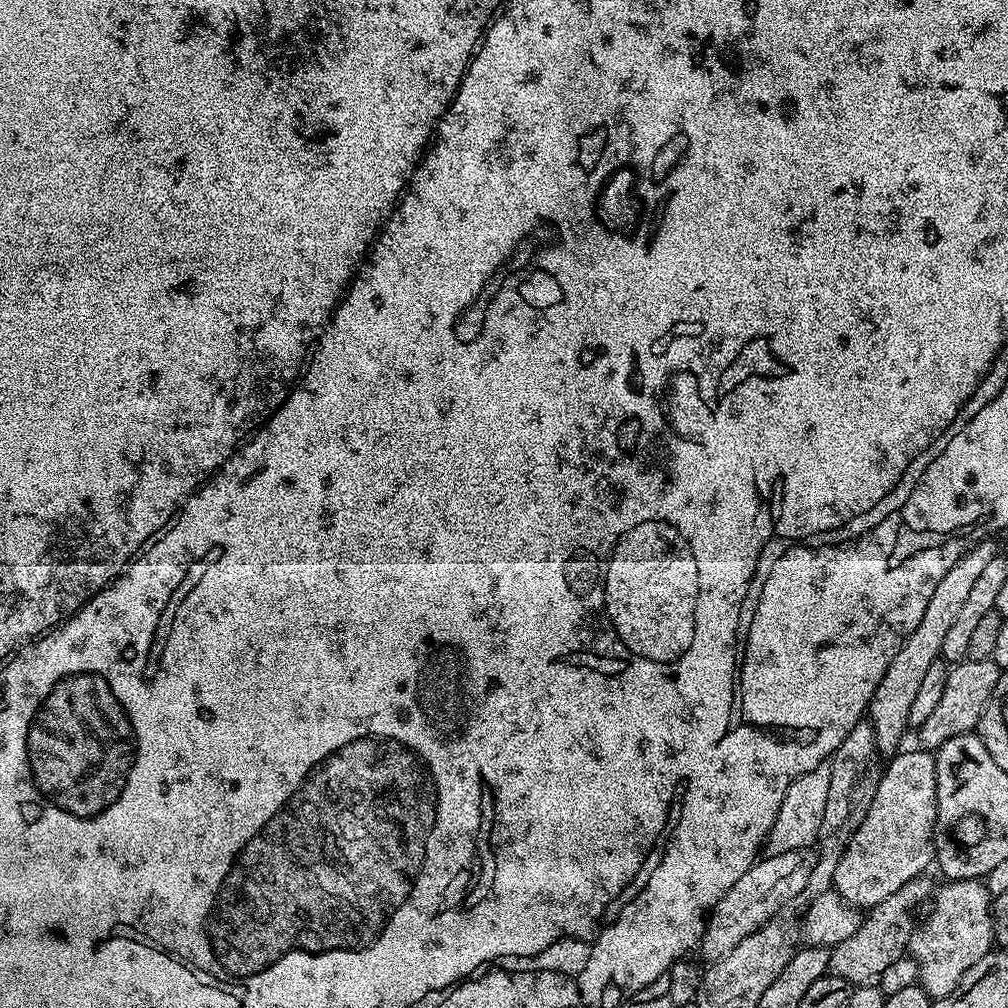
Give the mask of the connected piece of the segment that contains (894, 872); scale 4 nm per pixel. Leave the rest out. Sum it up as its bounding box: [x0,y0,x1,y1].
[832,751,936,910]

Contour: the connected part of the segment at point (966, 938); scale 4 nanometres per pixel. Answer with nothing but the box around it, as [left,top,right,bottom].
[910,880,994,998]

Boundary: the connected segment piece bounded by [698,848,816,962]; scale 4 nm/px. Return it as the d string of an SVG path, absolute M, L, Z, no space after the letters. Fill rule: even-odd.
M807 848L790 850L786 854L774 854L757 859L756 863L722 894L722 898L712 907L704 922L704 932L700 936L698 952L711 962L730 954L742 938L754 934L770 918L789 907L800 892L810 882L810 874L816 865L816 856Z

